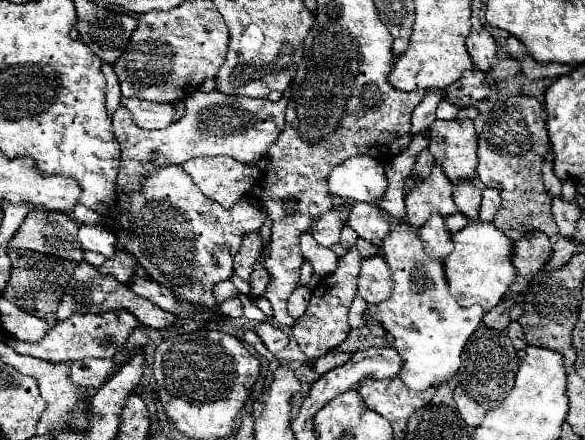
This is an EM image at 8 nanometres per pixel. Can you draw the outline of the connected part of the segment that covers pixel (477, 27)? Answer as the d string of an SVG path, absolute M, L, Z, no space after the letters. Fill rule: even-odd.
M474 23L474 29L468 35L466 47L470 49L470 55L478 69L488 71L492 67L496 57L496 43L482 23Z

